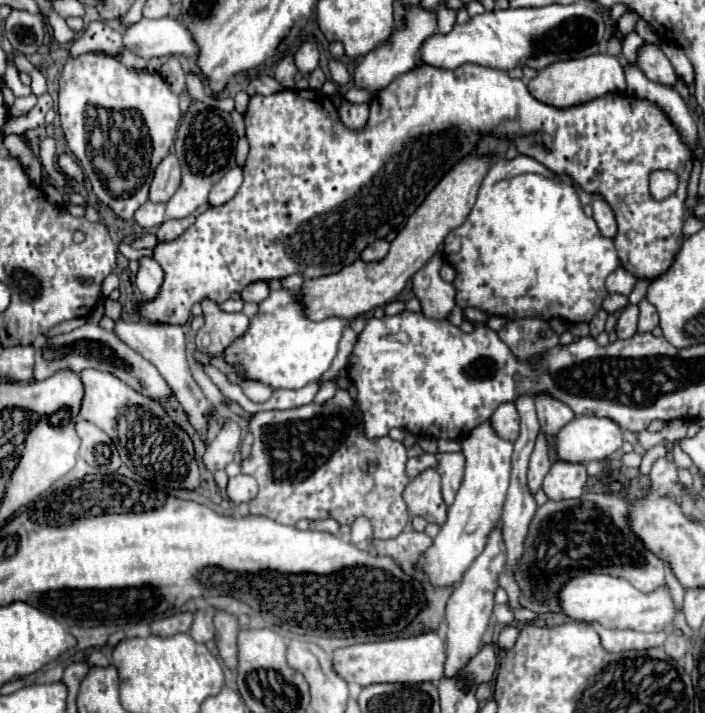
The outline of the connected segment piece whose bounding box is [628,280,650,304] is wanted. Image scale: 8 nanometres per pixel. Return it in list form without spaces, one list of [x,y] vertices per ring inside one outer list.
[[[638,280],[638,282],[636,282],[636,286],[634,286],[634,290],[632,290],[632,294],[628,296],[628,298],[630,298],[630,302],[632,302],[632,304],[638,304],[638,302],[644,298],[644,294],[646,294],[648,286],[650,286],[650,282],[648,282],[648,280]]]

